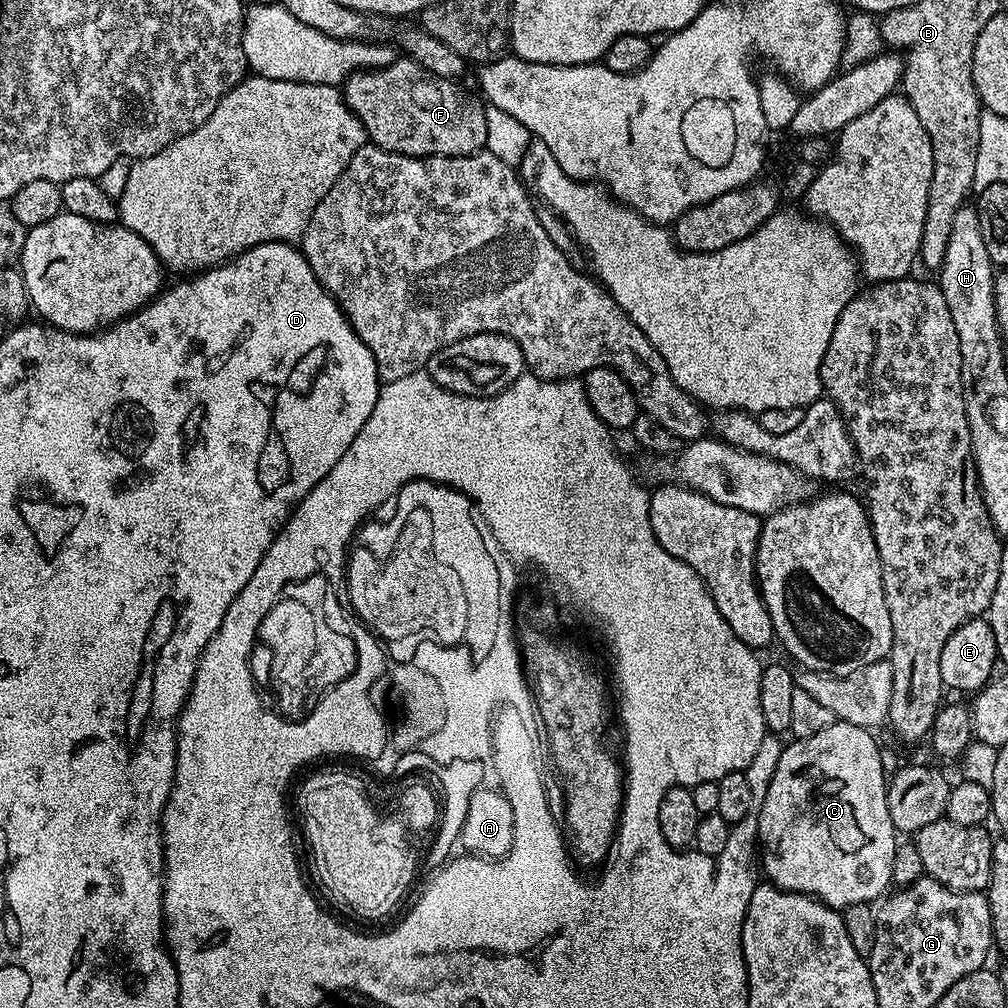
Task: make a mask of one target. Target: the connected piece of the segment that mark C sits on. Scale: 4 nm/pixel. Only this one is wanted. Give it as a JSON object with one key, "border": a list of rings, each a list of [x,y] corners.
{"border":[[[837,722],[826,726],[826,730],[818,730],[818,734],[810,734],[810,738],[793,739],[792,744],[790,742],[784,744],[782,758],[778,758],[778,766],[774,770],[774,778],[770,778],[770,790],[766,790],[766,798],[762,798],[754,816],[756,832],[760,835],[758,860],[762,865],[762,872],[764,868],[765,874],[768,875],[765,876],[767,883],[775,884],[776,887],[787,892],[800,892],[803,896],[814,896],[823,904],[829,904],[837,910],[843,910],[855,904],[872,904],[879,901],[889,891],[893,883],[891,866],[898,847],[898,833],[896,827],[890,822],[888,780],[880,773],[880,748],[872,736],[875,735],[867,728],[856,728],[852,724]]]}

